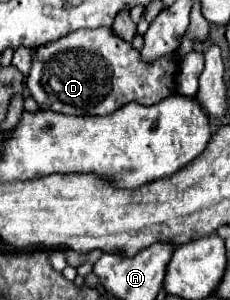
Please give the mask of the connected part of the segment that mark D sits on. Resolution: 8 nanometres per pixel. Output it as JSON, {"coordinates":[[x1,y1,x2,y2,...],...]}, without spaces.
{"coordinates":[[92,28,92,30,76,30,56,42,50,42,38,48,32,56,32,70,26,78,26,88,30,96,38,102,40,108,60,112,60,114,88,114,88,116,106,116,116,112,128,102,140,104,156,104,162,98,168,98,176,92,176,76,178,64,176,56,168,54,158,58,154,64,144,64,140,60,140,52,132,48,130,42,118,38,110,28]]}

